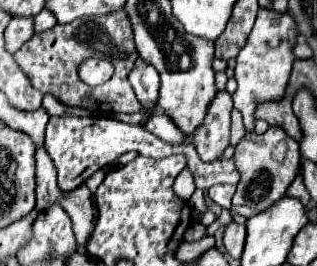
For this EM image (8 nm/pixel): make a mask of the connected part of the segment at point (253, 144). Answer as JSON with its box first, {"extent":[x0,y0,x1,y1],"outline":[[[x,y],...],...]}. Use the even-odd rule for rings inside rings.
{"extent":[232,125,300,207],"outline":[[[270,125],[268,131],[262,135],[244,135],[244,139],[236,145],[232,161],[236,161],[236,169],[240,171],[240,183],[232,197],[232,205],[268,207],[286,193],[288,185],[296,177],[298,167],[300,167],[300,151],[298,151],[298,143],[292,141],[292,137],[288,137],[284,133],[284,129],[276,129],[276,125]],[[280,141],[284,141],[288,145],[288,149],[284,153],[284,161],[276,161],[272,157],[272,149]]]}

